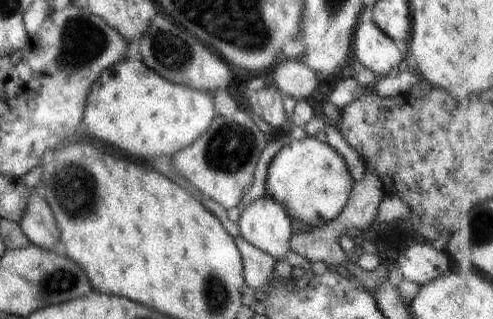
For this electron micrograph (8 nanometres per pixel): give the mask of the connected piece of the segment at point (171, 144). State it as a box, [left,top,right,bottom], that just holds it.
[83,59,216,156]

